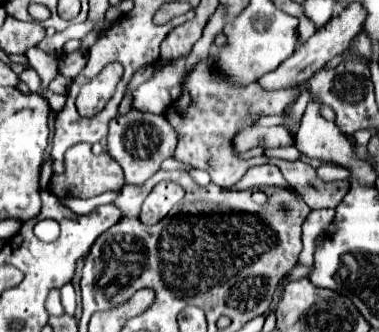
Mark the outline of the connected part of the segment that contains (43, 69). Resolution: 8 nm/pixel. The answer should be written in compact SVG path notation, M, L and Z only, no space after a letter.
M37 47L29 48L25 53L28 63L37 71L41 79L41 87L47 89L49 83L59 75L57 73L57 57L39 51Z

